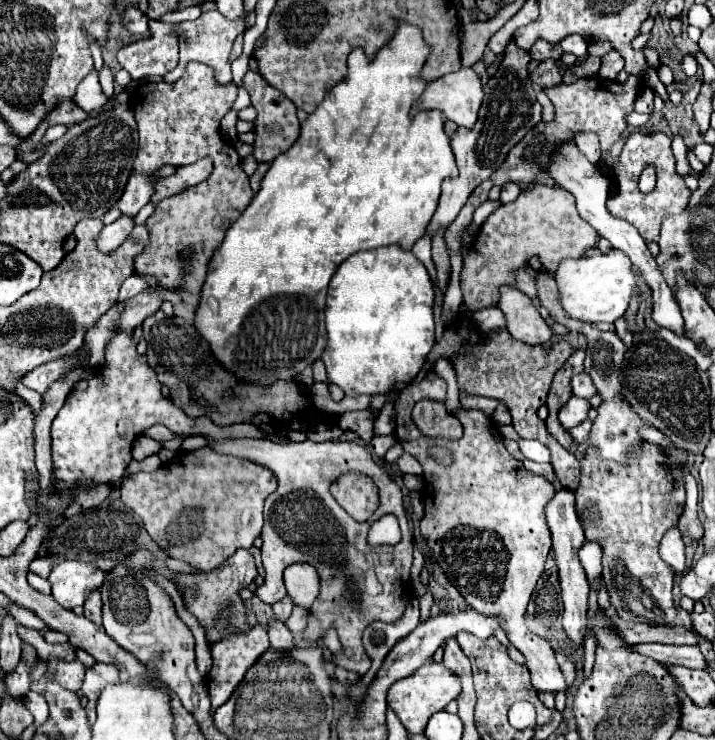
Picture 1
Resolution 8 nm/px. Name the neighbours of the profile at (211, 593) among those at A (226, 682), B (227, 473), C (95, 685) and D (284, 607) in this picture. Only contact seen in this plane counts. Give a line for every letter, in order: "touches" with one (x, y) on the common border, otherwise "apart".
A: touches (229, 634)
B: touches (223, 562)
C: apart
D: apart

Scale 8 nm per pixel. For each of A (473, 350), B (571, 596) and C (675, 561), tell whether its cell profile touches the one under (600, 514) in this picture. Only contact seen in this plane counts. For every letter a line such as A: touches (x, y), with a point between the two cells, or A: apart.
A: touches (580, 477)
B: touches (578, 516)
C: touches (659, 550)

